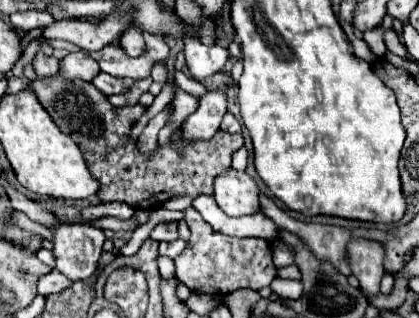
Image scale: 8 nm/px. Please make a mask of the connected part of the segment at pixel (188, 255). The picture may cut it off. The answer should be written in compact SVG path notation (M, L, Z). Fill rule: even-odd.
M195 208L185 210L185 222L189 224L191 236L187 240L185 250L173 260L175 262L175 278L185 284L191 292L205 292L205 294L221 294L227 296L239 288L261 290L269 286L277 270L271 260L271 246L267 240L261 238L233 238L211 230L211 226L201 218Z

